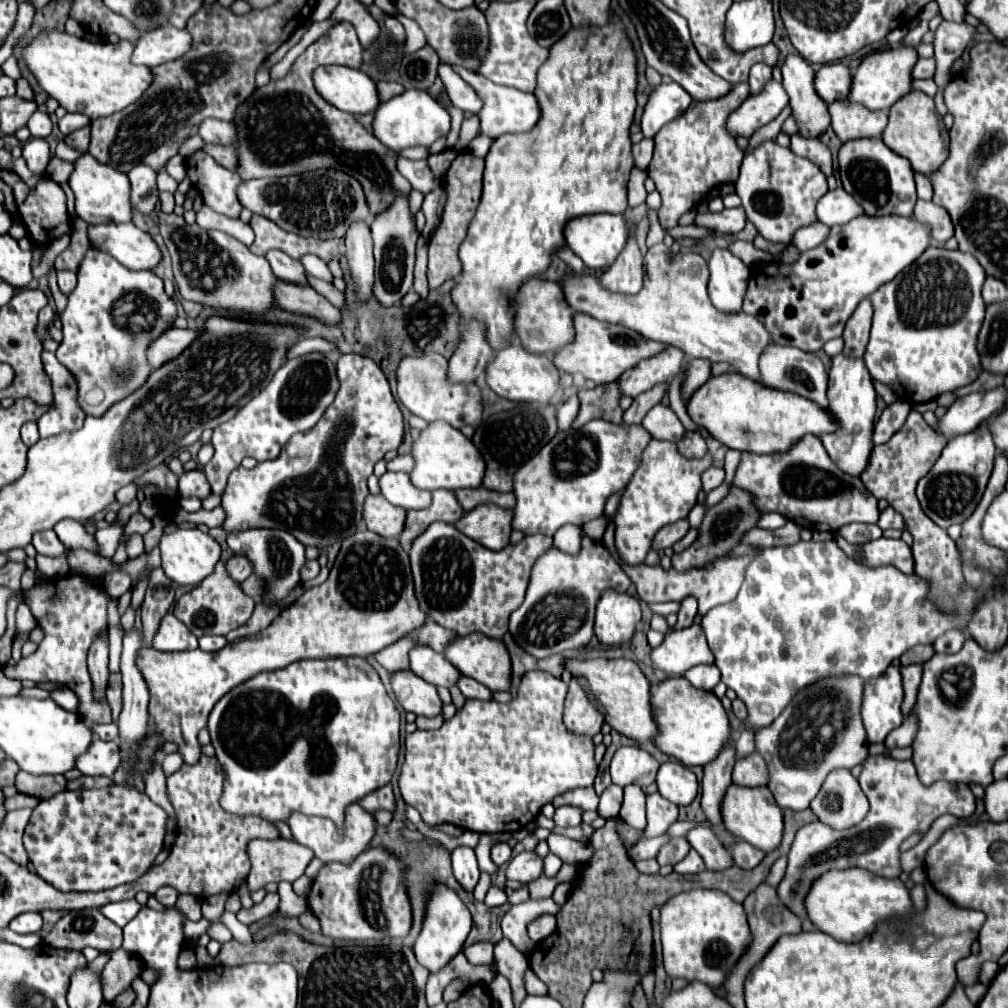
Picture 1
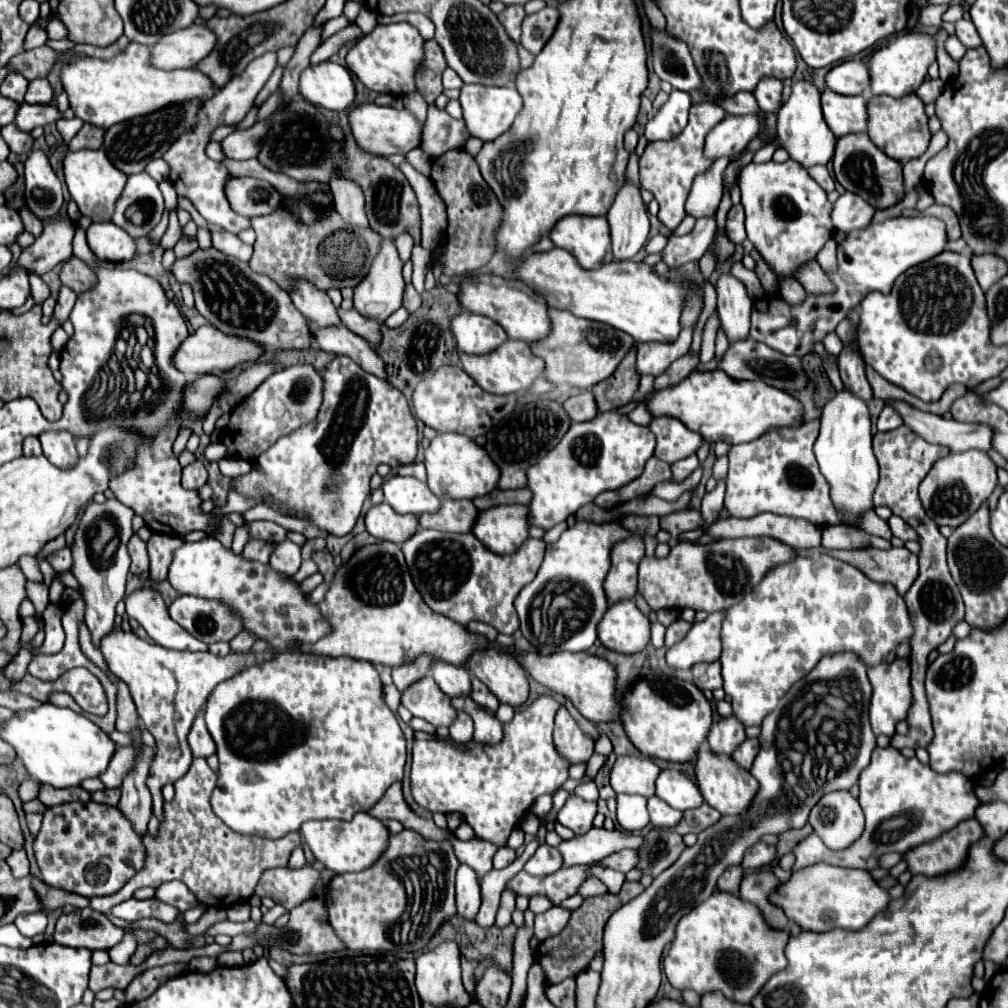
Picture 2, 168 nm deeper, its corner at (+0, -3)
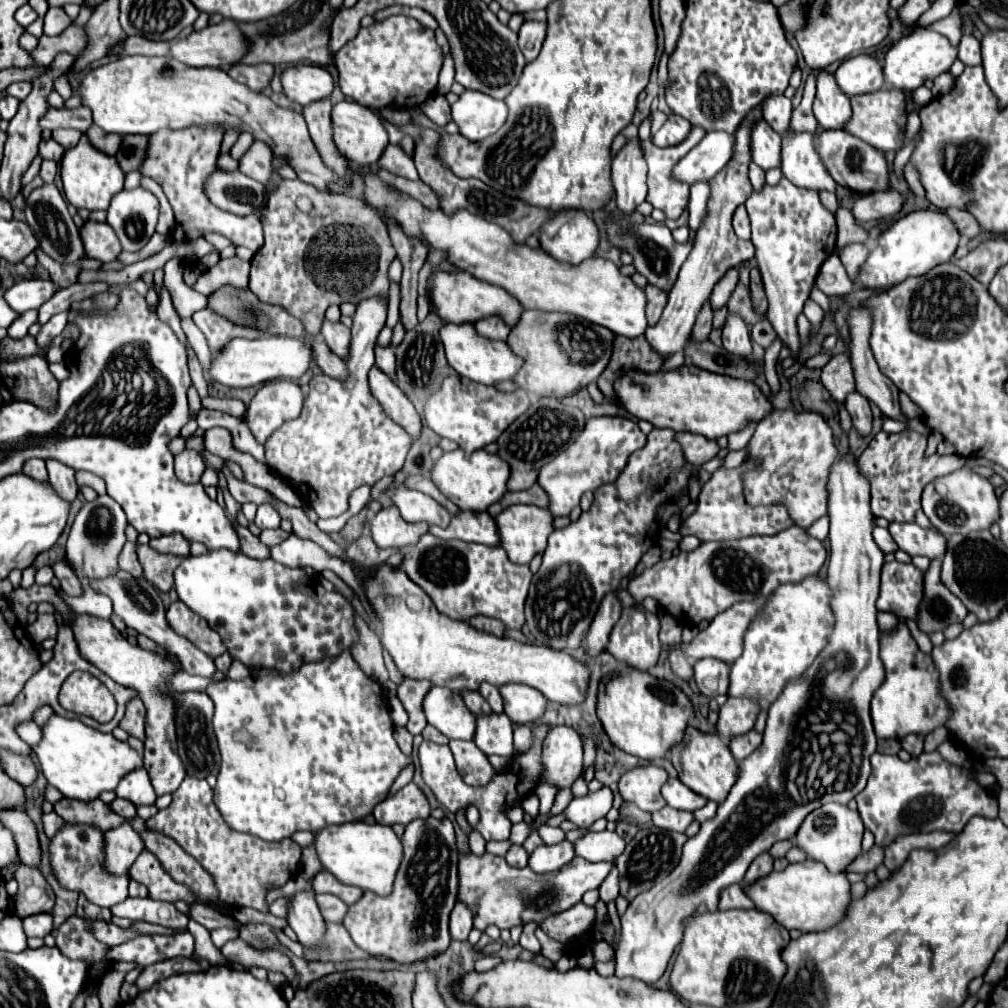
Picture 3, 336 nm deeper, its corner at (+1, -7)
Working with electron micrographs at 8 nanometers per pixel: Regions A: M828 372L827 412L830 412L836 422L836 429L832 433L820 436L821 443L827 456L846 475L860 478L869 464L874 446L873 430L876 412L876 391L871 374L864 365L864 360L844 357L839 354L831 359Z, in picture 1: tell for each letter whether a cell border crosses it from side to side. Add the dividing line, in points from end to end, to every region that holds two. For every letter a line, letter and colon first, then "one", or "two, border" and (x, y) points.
A: one

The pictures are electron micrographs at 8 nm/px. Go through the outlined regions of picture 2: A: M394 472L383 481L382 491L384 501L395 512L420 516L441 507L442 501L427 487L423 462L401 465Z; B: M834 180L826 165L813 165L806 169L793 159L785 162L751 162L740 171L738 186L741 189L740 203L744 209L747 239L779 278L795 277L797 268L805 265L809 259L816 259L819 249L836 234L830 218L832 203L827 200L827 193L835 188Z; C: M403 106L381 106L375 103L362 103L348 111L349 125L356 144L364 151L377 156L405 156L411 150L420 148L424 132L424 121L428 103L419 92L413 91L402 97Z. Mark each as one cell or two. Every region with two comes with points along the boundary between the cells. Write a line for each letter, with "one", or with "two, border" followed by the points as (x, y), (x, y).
A: two, border (394, 473), (406, 474), (424, 480)
B: two, border (807, 169), (807, 173), (826, 193)
C: two, border (403, 106), (413, 114), (423, 122)

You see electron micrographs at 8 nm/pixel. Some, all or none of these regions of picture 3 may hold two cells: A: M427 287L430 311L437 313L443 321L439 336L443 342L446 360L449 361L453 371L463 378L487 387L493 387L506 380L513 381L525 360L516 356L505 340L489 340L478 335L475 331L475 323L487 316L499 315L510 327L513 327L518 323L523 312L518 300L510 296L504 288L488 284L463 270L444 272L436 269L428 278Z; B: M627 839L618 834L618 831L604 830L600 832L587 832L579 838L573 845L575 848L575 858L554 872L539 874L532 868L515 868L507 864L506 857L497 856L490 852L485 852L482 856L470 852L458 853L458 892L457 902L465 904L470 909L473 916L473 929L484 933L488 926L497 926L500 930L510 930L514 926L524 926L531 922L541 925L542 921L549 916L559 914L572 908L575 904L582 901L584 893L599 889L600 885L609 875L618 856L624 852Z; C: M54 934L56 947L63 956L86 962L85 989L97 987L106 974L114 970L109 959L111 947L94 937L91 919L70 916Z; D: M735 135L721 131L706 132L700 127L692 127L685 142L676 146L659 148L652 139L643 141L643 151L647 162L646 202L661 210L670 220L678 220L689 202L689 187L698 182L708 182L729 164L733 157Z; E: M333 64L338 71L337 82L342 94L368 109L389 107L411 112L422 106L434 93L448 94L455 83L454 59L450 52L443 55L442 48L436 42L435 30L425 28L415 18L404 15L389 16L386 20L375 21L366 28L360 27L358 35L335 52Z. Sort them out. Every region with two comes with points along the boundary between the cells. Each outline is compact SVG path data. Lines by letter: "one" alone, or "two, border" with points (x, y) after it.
A: two, border (443, 323), (445, 321), (474, 323)
B: two, border (575, 856), (579, 855), (589, 861), (602, 860), (613, 863)
C: one
D: two, border (707, 133), (671, 170), (670, 174), (672, 177), (677, 181), (683, 182), (688, 187)
E: two, border (445, 55), (436, 84), (437, 92)

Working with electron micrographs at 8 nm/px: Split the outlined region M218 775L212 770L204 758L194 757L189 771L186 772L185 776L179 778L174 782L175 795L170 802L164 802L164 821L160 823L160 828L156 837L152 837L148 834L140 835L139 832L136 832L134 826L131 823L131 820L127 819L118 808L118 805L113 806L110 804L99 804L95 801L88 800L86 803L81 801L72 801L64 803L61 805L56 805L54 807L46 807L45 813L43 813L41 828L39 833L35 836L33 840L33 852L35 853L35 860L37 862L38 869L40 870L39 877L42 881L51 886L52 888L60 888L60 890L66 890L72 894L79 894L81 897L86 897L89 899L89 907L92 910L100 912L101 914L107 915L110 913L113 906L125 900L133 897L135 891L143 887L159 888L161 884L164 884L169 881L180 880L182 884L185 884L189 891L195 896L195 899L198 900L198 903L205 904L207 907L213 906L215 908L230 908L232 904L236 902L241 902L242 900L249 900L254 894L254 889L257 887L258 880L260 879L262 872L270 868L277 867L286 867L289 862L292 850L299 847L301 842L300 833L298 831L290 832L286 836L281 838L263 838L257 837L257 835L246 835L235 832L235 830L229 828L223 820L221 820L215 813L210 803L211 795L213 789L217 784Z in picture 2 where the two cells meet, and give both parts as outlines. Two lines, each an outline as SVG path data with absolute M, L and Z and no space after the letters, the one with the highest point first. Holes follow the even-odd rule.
M194 757L189 771L174 782L175 798L163 804L164 821L156 837L144 834L147 859L142 870L114 894L88 898L88 908L107 915L113 906L130 899L140 888L156 889L166 882L180 880L198 903L228 909L236 902L251 898L262 872L286 867L292 850L302 843L300 833L290 832L272 839L235 832L213 813L210 799L217 780L217 773L207 761Z
M72 801L46 807L41 828L33 840L39 877L52 888L81 897L108 896L123 888L147 859L144 835L136 832L118 805Z

